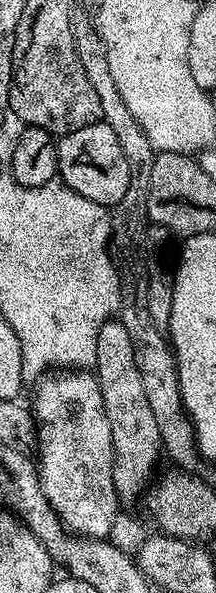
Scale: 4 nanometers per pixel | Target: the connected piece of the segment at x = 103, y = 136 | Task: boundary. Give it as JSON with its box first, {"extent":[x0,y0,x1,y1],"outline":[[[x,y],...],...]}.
{"extent":[57,121,129,209],"outline":[[[103,121],[76,129],[61,136],[57,144],[57,178],[80,193],[80,197],[88,197],[88,201],[96,201],[96,205],[114,209],[128,190],[129,171],[128,157],[124,157],[124,149],[120,149],[120,141],[116,141],[116,133],[112,133],[109,125]]]}

